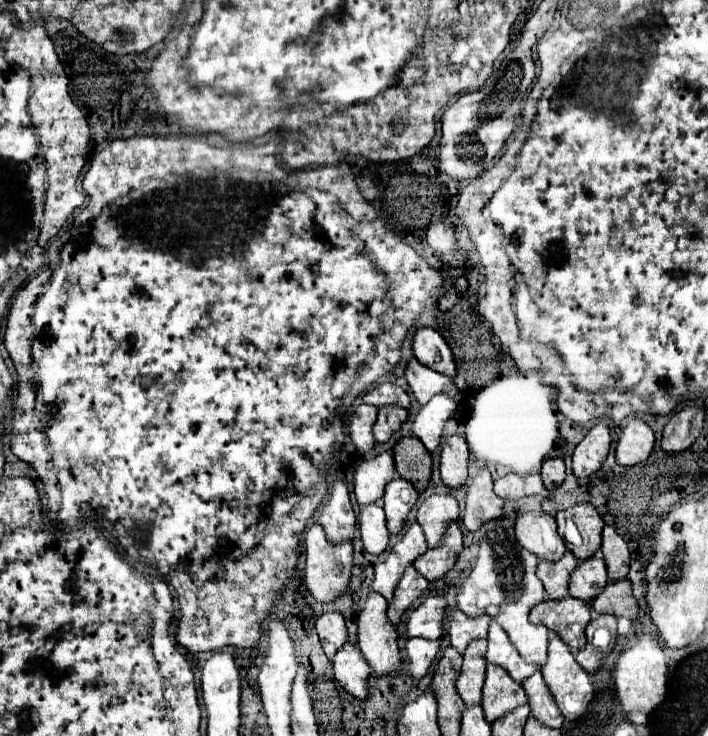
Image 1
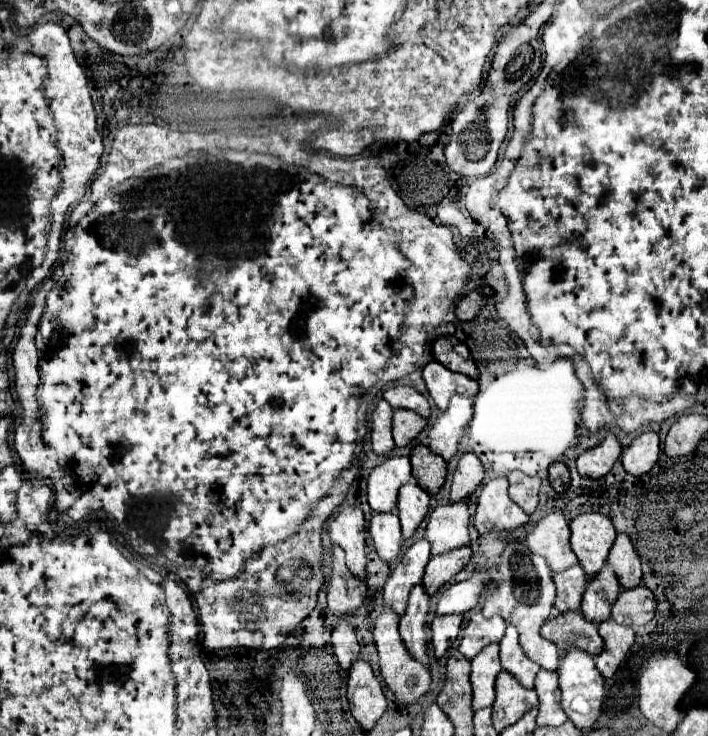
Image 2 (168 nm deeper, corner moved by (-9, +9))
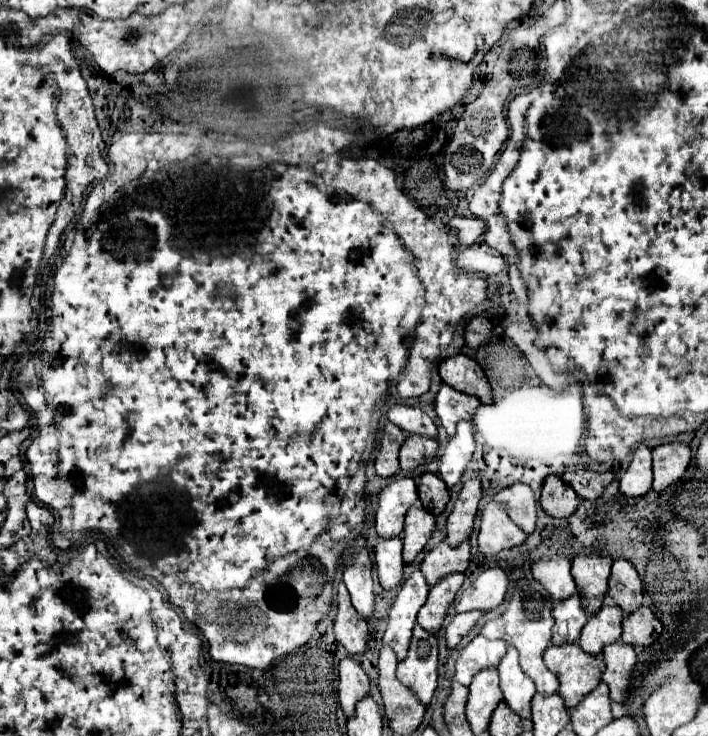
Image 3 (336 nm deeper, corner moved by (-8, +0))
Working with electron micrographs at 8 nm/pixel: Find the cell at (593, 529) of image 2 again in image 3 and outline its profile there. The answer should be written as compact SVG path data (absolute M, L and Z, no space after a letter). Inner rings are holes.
M580 555L572 563L572 577L588 615L594 615L602 607L602 599L608 591L610 567L612 561L598 555Z

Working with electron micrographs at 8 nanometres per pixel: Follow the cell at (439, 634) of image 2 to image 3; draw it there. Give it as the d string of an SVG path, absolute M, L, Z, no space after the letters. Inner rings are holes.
M474 609L474 611L466 611L466 613L454 615L452 623L446 627L448 647L454 649L454 647L468 635L468 631L476 625L476 621L478 621L482 615L486 615L486 613L488 613L488 611L478 611L478 609Z

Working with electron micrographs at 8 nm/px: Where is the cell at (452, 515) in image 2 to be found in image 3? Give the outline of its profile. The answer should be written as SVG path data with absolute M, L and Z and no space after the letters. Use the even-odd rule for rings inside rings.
M442 541L436 549L432 549L430 553L426 553L420 571L424 573L428 587L436 585L442 577L450 575L450 573L464 573L470 561L470 545L468 541L464 541L460 547L452 549L450 545L446 545L446 541Z

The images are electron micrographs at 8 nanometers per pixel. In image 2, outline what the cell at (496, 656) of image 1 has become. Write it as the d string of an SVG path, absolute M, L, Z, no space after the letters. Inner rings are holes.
M507 624L507 632L499 642L501 646L501 666L507 668L507 672L511 672L525 688L533 688L533 680L539 672L539 664L535 664L533 660L529 660L519 644L519 634L517 628L513 624Z

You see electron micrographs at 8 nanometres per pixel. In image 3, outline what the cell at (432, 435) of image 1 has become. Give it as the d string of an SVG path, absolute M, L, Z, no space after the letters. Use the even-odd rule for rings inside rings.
M460 423L456 437L450 437L448 445L442 449L440 455L440 477L448 487L460 483L468 461L474 453L474 435L472 423Z

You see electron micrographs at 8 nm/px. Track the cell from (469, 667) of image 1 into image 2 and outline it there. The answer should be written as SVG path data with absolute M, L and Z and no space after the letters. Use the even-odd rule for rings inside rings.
M489 644L471 660L471 686L473 710L481 710L495 702L495 678L501 672L499 644Z

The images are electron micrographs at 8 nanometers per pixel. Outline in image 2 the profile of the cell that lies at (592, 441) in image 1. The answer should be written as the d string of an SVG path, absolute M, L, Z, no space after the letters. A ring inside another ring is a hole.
M607 430L605 438L599 446L585 450L577 458L577 472L587 478L601 478L613 468L615 460L621 456L621 450L623 448L621 448L619 440L615 438L615 434L611 430Z

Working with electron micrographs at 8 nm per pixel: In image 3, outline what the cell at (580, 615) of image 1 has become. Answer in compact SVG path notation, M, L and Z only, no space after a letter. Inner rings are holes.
M578 643L554 647L550 645L544 653L544 661L554 675L558 675L558 695L564 699L566 709L574 709L588 691L596 689L604 673L602 655L588 655Z

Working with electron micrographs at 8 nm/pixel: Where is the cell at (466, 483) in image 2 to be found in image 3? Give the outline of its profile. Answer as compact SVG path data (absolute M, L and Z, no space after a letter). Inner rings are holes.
M470 479L464 483L456 505L448 517L448 545L456 547L460 543L464 543L474 529L474 517L478 513L478 503L480 503L482 491L480 491L480 481L478 479Z

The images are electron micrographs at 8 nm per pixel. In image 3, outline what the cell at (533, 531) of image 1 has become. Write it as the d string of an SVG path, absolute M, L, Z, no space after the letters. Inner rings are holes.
M554 555L532 565L534 579L544 585L552 601L564 601L576 593L574 579L570 575L570 561L566 557Z

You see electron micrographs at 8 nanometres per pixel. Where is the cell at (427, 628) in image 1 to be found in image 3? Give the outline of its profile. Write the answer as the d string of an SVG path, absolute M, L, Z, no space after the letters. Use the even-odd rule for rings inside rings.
M492 567L480 573L474 585L470 585L462 599L454 603L454 609L470 611L470 609L496 609L508 591L508 575L500 567Z

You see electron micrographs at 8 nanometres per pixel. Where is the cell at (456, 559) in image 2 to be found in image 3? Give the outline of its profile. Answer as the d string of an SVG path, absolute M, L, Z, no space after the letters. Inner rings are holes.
M452 573L430 589L428 601L424 603L424 607L418 613L418 625L422 629L426 629L432 635L436 635L440 631L440 627L448 615L448 609L450 609L452 601L456 599L456 593L462 587L462 583L464 583L464 575Z

